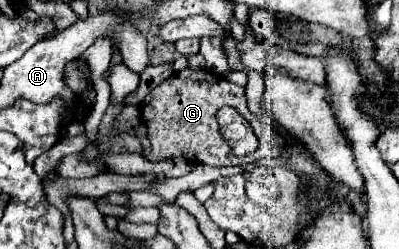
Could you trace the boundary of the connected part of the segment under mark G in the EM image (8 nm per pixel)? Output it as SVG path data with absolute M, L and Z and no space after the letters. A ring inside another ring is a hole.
M206 69L182 70L166 78L162 84L152 88L144 102L140 104L142 122L148 128L148 140L152 144L152 152L148 154L148 160L164 160L164 158L186 158L188 162L196 164L208 164L208 166L240 166L246 162L256 162L264 156L278 156L280 154L280 130L272 130L270 124L262 122L248 110L244 88L226 80L224 76L212 74ZM232 104L238 108L238 112L252 124L256 138L258 138L258 150L248 156L234 156L230 146L224 142L224 138L218 132L216 112Z

